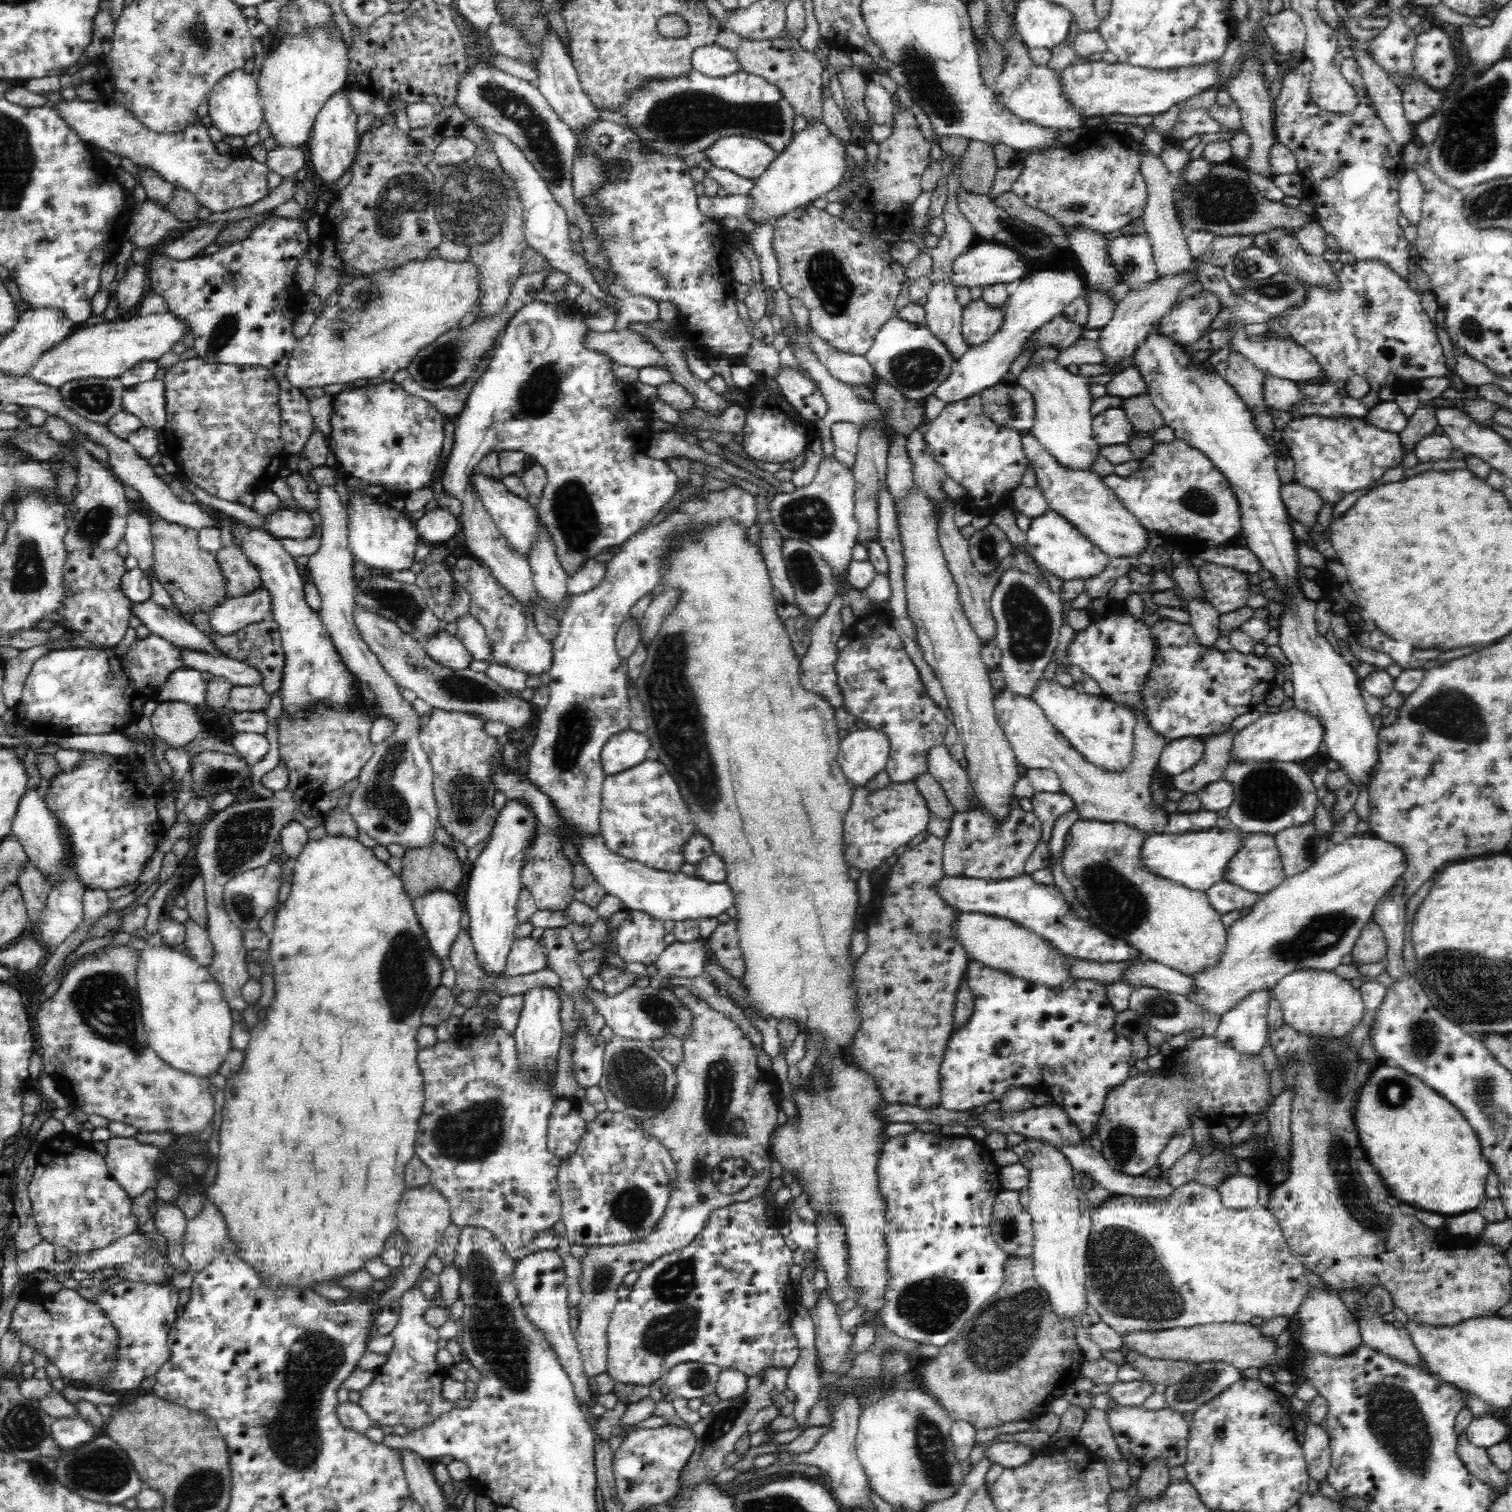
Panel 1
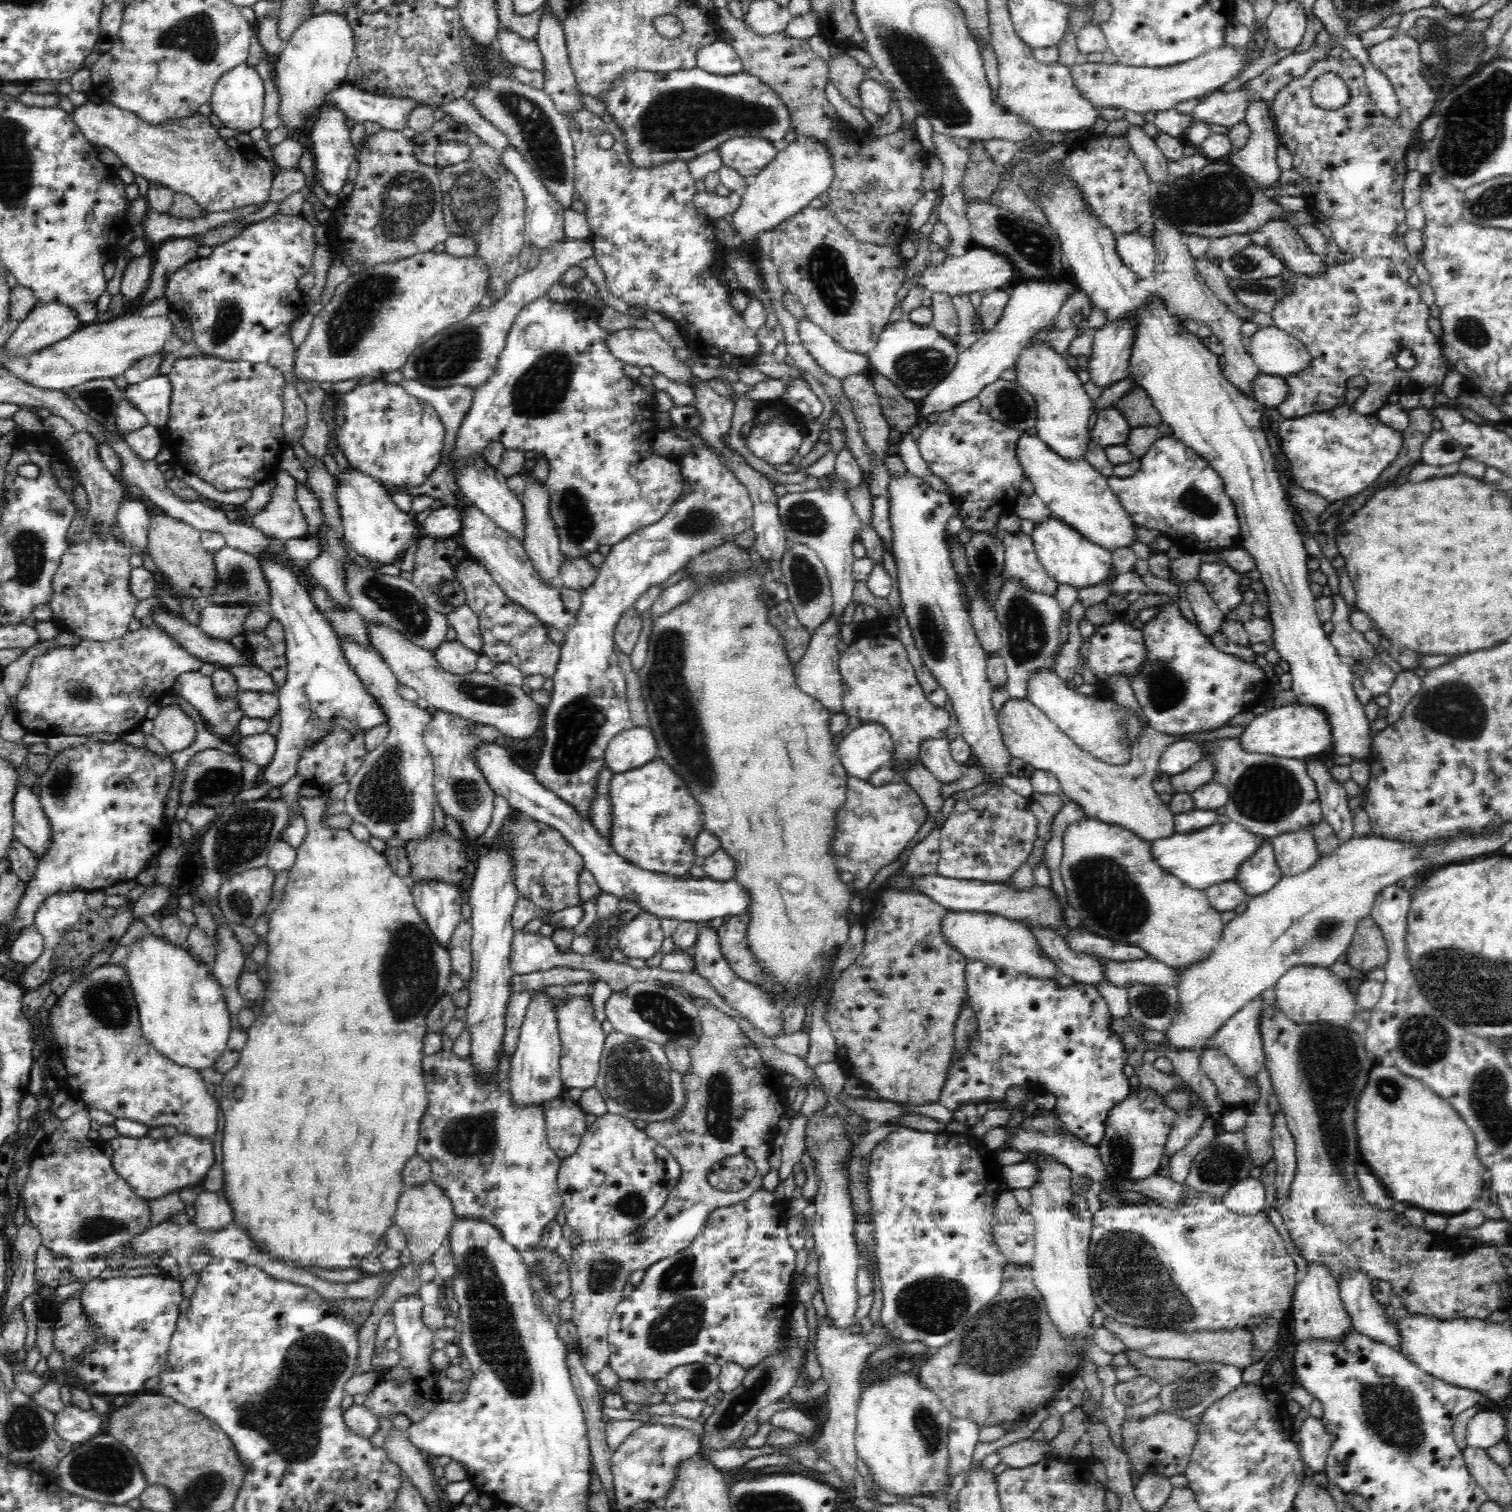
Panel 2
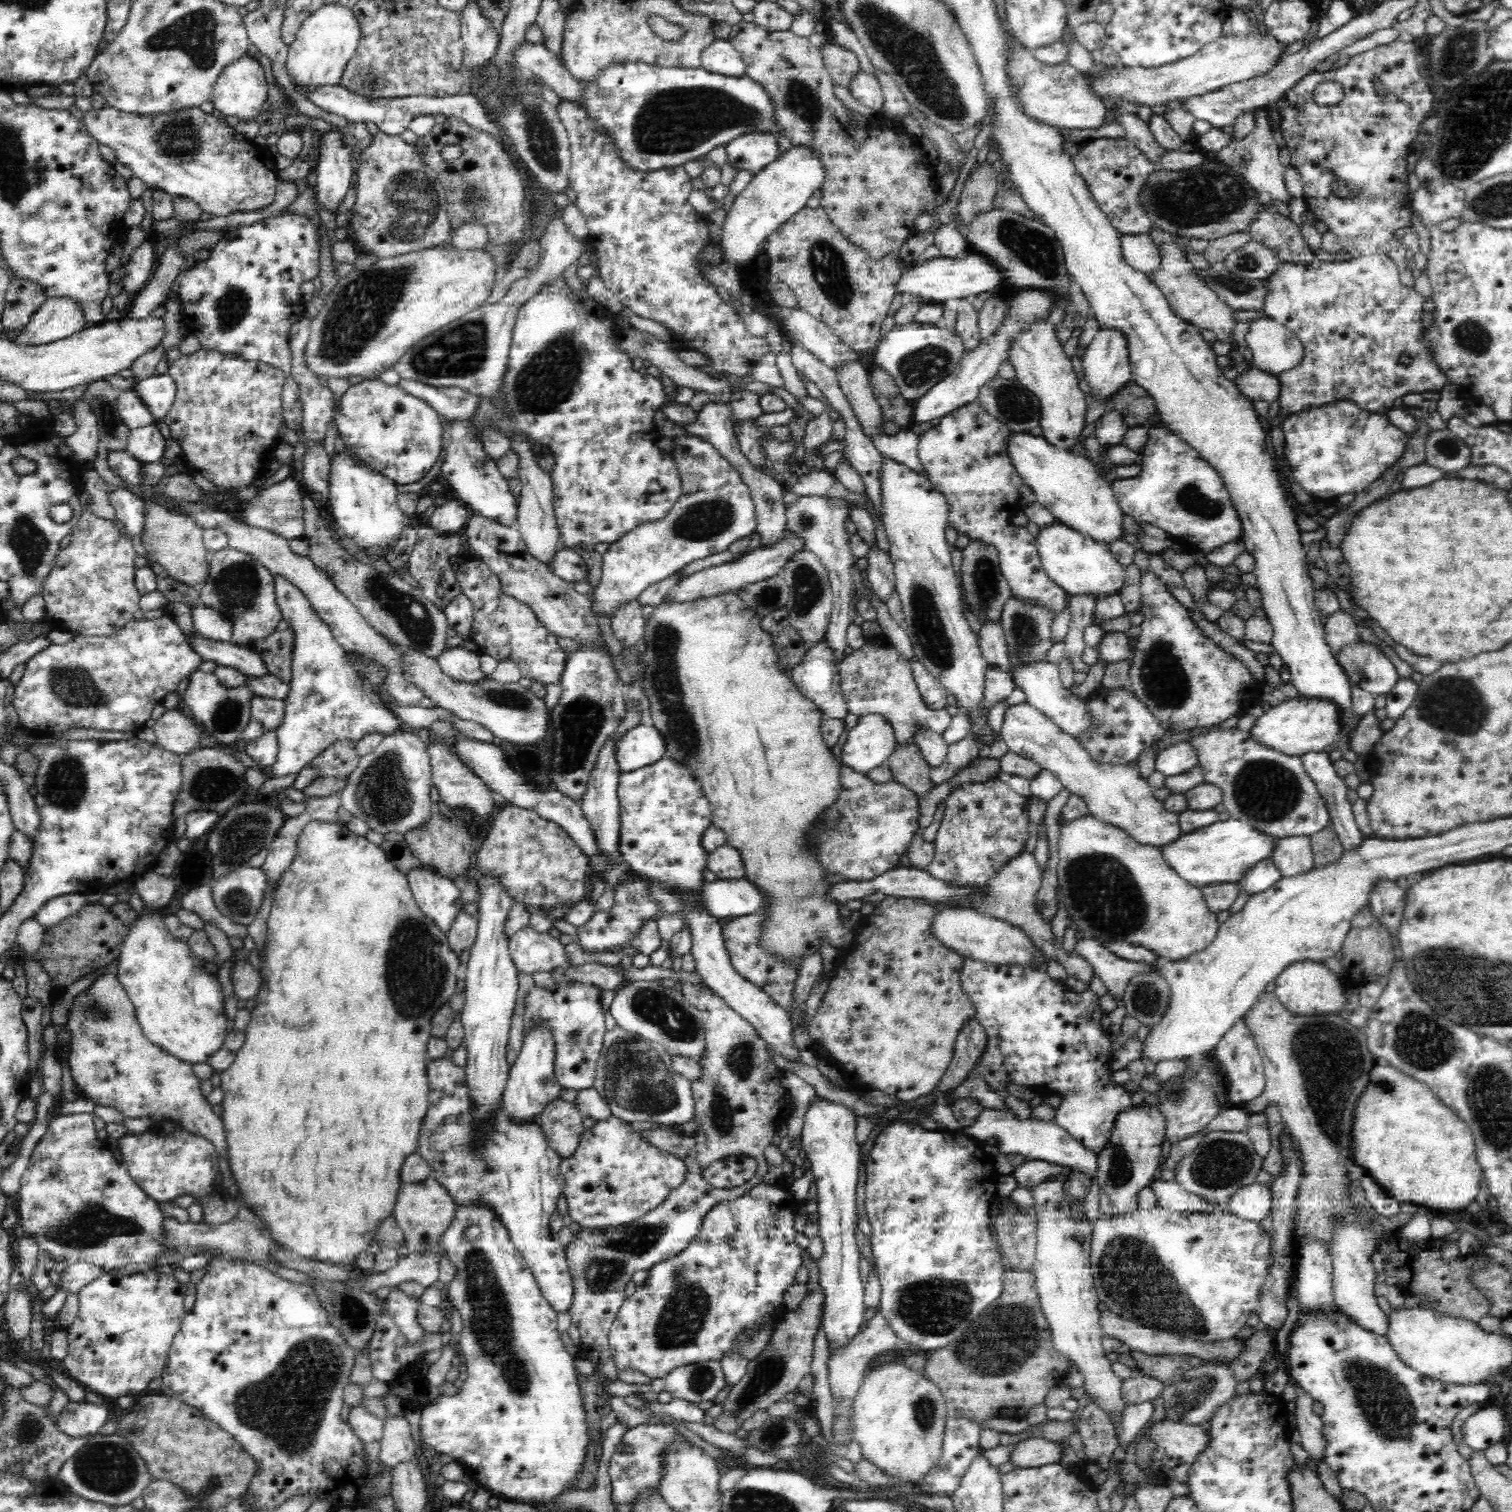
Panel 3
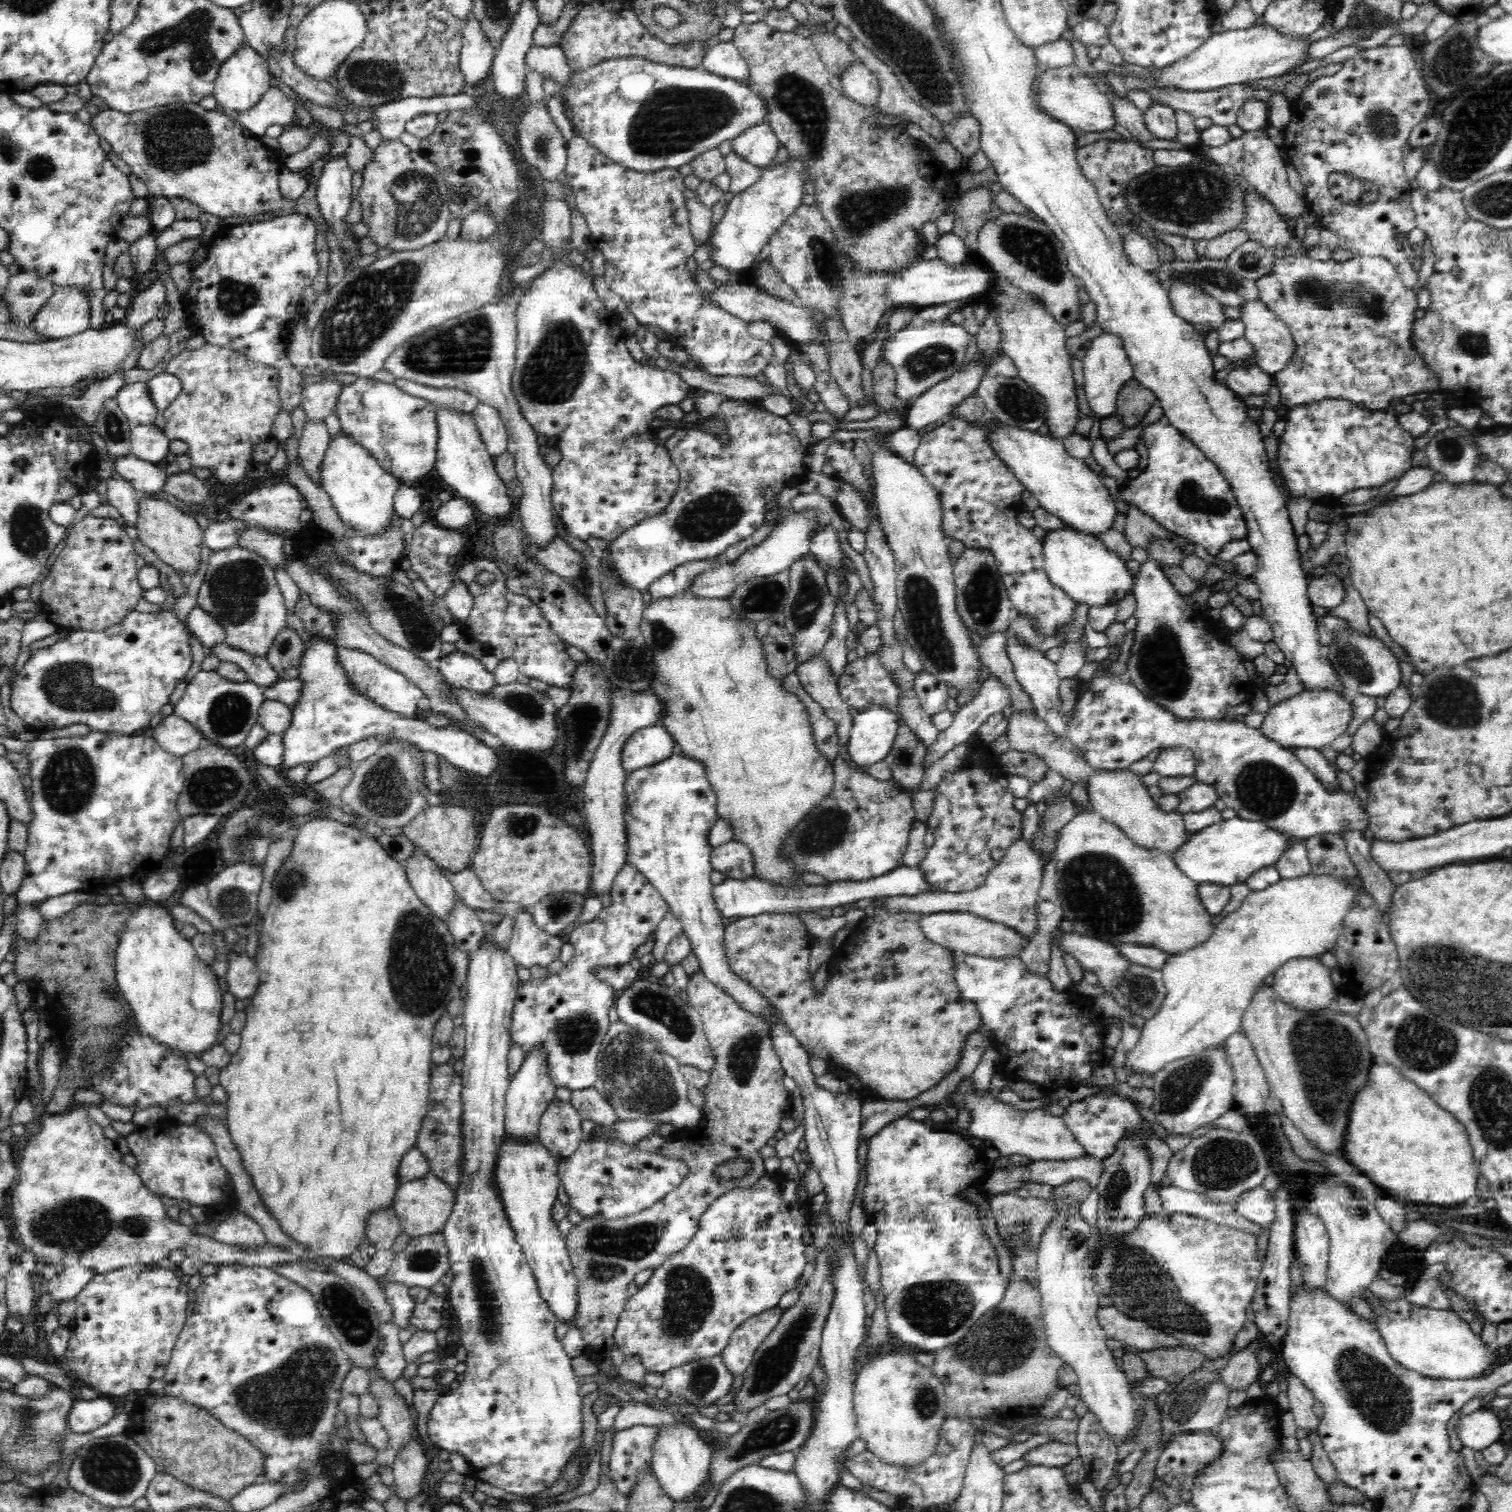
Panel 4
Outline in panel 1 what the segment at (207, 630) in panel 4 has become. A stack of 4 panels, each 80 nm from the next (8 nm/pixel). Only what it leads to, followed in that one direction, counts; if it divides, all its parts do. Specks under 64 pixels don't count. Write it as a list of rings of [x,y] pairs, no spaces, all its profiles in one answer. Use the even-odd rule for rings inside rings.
[[[265,586],[250,594],[227,598],[209,614],[210,626],[220,634],[232,634],[244,626],[272,617],[272,597]]]

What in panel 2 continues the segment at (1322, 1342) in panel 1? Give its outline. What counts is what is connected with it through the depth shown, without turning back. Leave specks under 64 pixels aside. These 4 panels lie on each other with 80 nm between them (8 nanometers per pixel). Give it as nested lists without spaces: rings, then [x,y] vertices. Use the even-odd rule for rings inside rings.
[[[1308,1264],[1306,1276],[1297,1284],[1291,1311],[1289,1325],[1296,1339],[1339,1339],[1355,1330],[1352,1319],[1341,1301],[1338,1282],[1330,1277],[1328,1267],[1322,1265]]]

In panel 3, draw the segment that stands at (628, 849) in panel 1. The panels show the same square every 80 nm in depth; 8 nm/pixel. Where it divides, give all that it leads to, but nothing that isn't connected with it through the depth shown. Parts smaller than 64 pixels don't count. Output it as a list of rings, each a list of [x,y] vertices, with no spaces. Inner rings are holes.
[[[665,754],[654,764],[618,774],[616,798],[621,814],[618,826],[620,858],[644,880],[680,894],[680,902],[684,904],[683,921],[692,934],[695,970],[703,978],[702,983],[751,1023],[762,1040],[776,1052],[790,1062],[800,1061],[798,1049],[793,1045],[793,1024],[787,1011],[760,987],[736,972],[726,951],[718,919],[701,907],[700,894],[704,885],[701,872],[706,868],[707,857],[701,838],[708,828],[711,810],[696,776],[688,767],[672,762]]]

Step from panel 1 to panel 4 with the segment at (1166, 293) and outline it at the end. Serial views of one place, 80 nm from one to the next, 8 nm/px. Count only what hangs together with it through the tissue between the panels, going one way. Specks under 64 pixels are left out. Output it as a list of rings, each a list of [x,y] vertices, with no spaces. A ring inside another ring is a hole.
[[[1100,333],[1090,341],[1083,362],[1084,391],[1092,413],[1100,419],[1116,414],[1115,405],[1118,394],[1127,380],[1133,378],[1133,368],[1123,348],[1120,337],[1114,334]]]

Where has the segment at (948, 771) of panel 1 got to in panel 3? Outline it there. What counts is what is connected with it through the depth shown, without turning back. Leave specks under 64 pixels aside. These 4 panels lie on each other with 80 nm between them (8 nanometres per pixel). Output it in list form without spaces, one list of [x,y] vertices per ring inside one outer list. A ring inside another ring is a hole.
[[[920,727],[915,732],[913,740],[918,747],[920,757],[930,765],[932,770],[942,768],[948,762],[947,752],[949,751],[949,744],[941,734]]]

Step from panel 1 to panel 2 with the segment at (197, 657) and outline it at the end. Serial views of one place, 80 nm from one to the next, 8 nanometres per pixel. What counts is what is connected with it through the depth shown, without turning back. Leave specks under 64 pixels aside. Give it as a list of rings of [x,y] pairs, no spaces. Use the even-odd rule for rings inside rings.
[[[211,664],[215,670],[226,670],[234,676],[234,681],[238,683],[238,688],[242,690],[260,690],[276,694],[278,686],[274,684],[272,678],[253,664],[235,664],[235,666],[224,667],[222,664]]]

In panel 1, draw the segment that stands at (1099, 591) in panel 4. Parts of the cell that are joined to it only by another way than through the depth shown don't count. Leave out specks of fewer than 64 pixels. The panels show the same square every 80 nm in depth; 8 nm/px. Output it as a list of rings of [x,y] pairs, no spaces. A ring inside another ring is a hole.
[[[1049,506],[1044,514],[1032,518],[1030,528],[1025,532],[1027,537],[1028,553],[1033,557],[1036,565],[1053,572],[1064,581],[1074,578],[1096,577],[1110,562],[1108,555],[1104,554],[1097,546],[1091,544],[1066,518],[1060,516]]]

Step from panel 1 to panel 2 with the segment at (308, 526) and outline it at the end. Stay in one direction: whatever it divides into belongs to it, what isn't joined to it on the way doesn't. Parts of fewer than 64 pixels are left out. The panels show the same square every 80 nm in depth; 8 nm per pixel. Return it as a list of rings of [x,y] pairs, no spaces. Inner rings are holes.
[[[280,469],[274,478],[276,490],[270,504],[254,516],[254,527],[262,535],[284,542],[309,536],[308,521],[294,499],[296,479]]]

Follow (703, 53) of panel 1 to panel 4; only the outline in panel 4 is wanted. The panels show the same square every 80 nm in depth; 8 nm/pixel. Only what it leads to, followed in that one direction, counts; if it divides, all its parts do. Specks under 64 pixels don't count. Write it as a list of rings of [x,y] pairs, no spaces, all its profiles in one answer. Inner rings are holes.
[[[720,42],[706,50],[702,68],[722,78],[731,78],[738,82],[749,82],[748,65],[740,57],[732,42]]]

